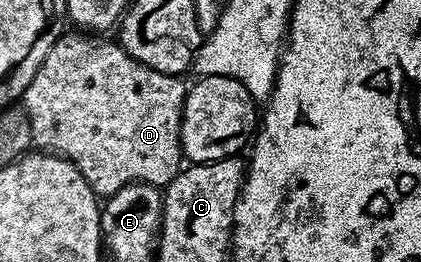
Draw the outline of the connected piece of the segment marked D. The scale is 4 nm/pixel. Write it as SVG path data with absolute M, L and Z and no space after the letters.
M80 30L65 31L42 58L38 74L30 78L22 97L28 115L33 145L41 152L64 156L78 166L82 178L96 191L97 197L112 196L127 184L166 186L182 170L180 123L189 85L178 76L162 74L142 66L115 39L93 38Z

